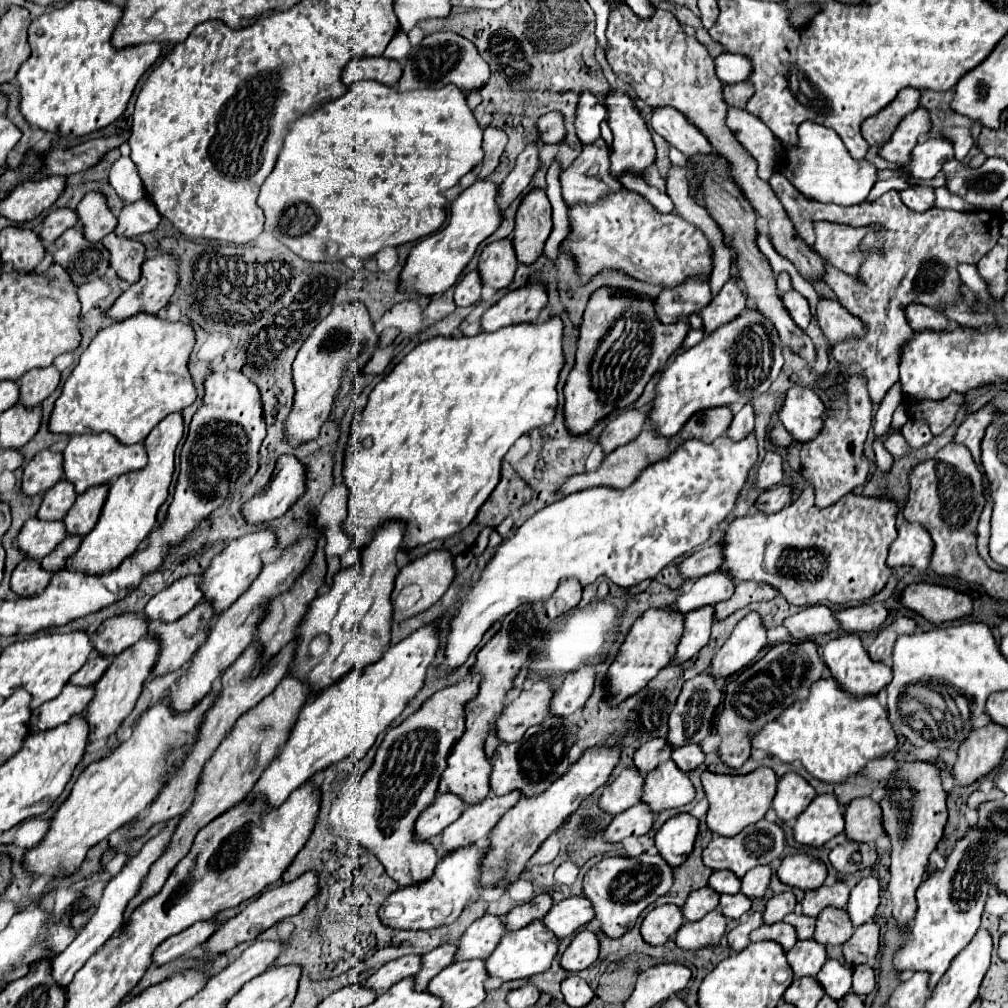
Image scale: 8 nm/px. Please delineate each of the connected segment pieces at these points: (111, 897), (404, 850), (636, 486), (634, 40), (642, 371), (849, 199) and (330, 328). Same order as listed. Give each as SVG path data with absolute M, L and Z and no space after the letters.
M170 820L168 826L166 826L156 838L148 840L148 842L144 844L144 848L142 848L134 858L130 858L130 862L126 862L124 868L122 868L116 876L110 878L110 882L106 884L104 894L102 894L102 898L100 898L100 902L98 902L98 910L92 914L90 922L82 928L82 932L76 936L76 940L74 940L58 958L52 960L52 978L54 978L54 982L56 982L60 988L66 988L66 986L72 982L74 974L78 972L78 968L82 968L82 966L88 962L88 958L90 958L96 950L100 950L102 944L104 944L108 938L112 938L112 936L118 932L118 928L122 926L124 910L126 910L128 902L136 896L138 888L142 886L142 880L144 880L146 874L148 874L148 868L162 856L164 848L166 848L168 842L170 842L170 836L172 836L172 832L174 832L174 826L176 826L176 820Z
M468 674L456 684L438 690L418 712L392 728L380 742L372 768L350 790L350 802L342 808L342 822L350 838L374 852L400 888L430 880L440 860L430 842L414 840L412 830L418 814L436 796L440 776L446 770L446 758L466 730L464 706L474 700L478 688L480 676Z
M754 434L746 436L740 442L732 442L726 436L714 440L712 444L704 444L702 440L686 440L670 458L650 464L628 488L588 488L576 494L570 494L544 510L536 512L528 518L512 538L504 540L494 558L486 564L482 576L470 586L470 590L462 596L460 606L450 620L450 632L446 640L446 658L438 666L438 678L452 674L458 666L462 666L470 652L480 644L486 630L508 616L514 608L526 602L538 602L550 598L550 594L558 588L558 580L576 578L582 586L592 584L600 576L608 576L616 586L630 588L640 584L642 580L654 578L664 566L674 562L686 552L692 552L700 544L704 544L714 526L718 526L728 512L734 508L738 492L746 484L748 470L756 462L756 438Z
M622 2L610 14L606 40L606 60L610 68L620 76L620 80L630 84L636 96L644 100L646 106L650 106L652 110L670 106L682 112L710 140L714 152L728 162L730 178L740 188L744 198L750 202L754 212L768 220L770 242L776 248L776 252L788 258L804 278L820 280L824 274L822 258L810 248L806 248L806 244L798 238L788 214L782 210L782 204L770 190L768 182L758 178L754 158L750 158L750 154L742 150L742 146L726 126L728 106L722 98L724 86L714 72L714 60L708 54L708 50L696 38L684 34L672 12L656 10L654 18L642 20L626 6L626 2Z
M600 288L598 292L594 292L586 306L584 320L580 326L576 362L564 386L566 430L570 430L570 434L586 434L596 426L598 420L634 404L640 398L646 382L668 362L670 354L680 348L686 334L688 334L686 322L662 324L656 320L654 300L640 298L640 296L616 296L612 294L612 290L606 290L606 288Z
M802 122L802 126L798 128L794 156L784 166L790 170L790 176L786 176L788 182L792 182L792 186L802 196L824 204L828 202L840 206L858 204L868 196L868 192L878 182L878 170L874 164L866 160L854 160L836 132L816 122Z
M342 304L336 306L312 332L312 336L304 342L300 348L292 372L294 372L294 404L292 410L284 422L284 440L298 448L306 444L308 440L318 436L318 430L328 420L332 410L332 396L340 390L342 378L348 366L348 360L352 356L360 358L360 364L364 364L374 350L378 348L378 336L374 334L374 324L366 312L364 306L356 304Z

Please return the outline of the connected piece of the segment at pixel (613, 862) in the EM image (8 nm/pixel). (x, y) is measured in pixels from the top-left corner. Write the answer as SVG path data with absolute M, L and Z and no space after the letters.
M642 854L638 858L614 856L592 866L584 876L584 896L594 906L594 918L600 920L600 930L610 938L620 938L636 924L640 912L656 898L664 896L672 886L672 868L660 854Z

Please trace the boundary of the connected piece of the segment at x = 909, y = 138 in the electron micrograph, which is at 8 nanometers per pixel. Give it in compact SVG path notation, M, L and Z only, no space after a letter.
M918 108L900 120L892 138L878 148L878 156L898 166L906 164L910 160L910 150L918 144L918 136L922 138L922 134L928 132L930 132L930 114L928 110Z

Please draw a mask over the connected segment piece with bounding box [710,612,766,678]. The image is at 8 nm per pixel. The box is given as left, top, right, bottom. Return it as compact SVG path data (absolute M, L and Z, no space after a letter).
M748 614L732 630L724 646L714 654L710 662L712 678L726 678L738 670L750 666L758 652L766 646L766 628L760 622L758 614Z

